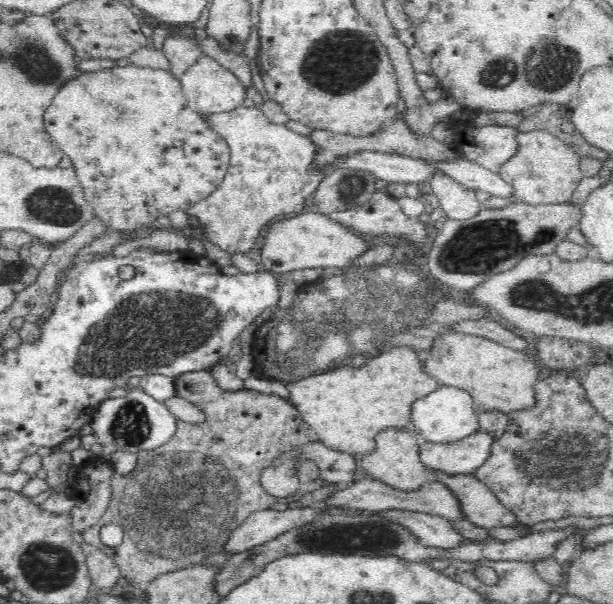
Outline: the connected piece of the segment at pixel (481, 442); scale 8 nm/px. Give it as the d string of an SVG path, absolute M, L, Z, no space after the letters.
M483 428L457 441L419 445L421 461L429 470L443 470L448 474L471 474L479 469L491 455L497 437Z

